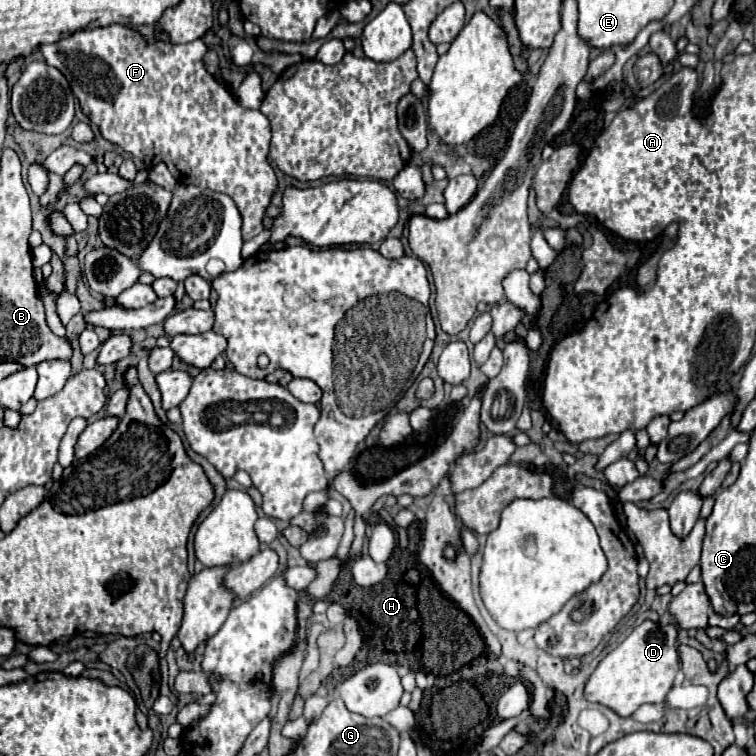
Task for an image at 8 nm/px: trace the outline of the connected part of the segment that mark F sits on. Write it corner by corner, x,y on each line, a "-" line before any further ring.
107,25
79,31
59,43
43,45
39,49
45,61
67,77
71,91
79,99
81,111
91,119
105,141
121,147
131,157
141,159
147,167
165,163
173,177
183,185
197,185
229,195
243,215
245,241
251,241
263,231
265,209
279,189
275,171
267,161
271,139
269,119
261,111
241,107
233,91
205,69
203,57
209,49
201,39
183,45
163,39
147,43
137,29

